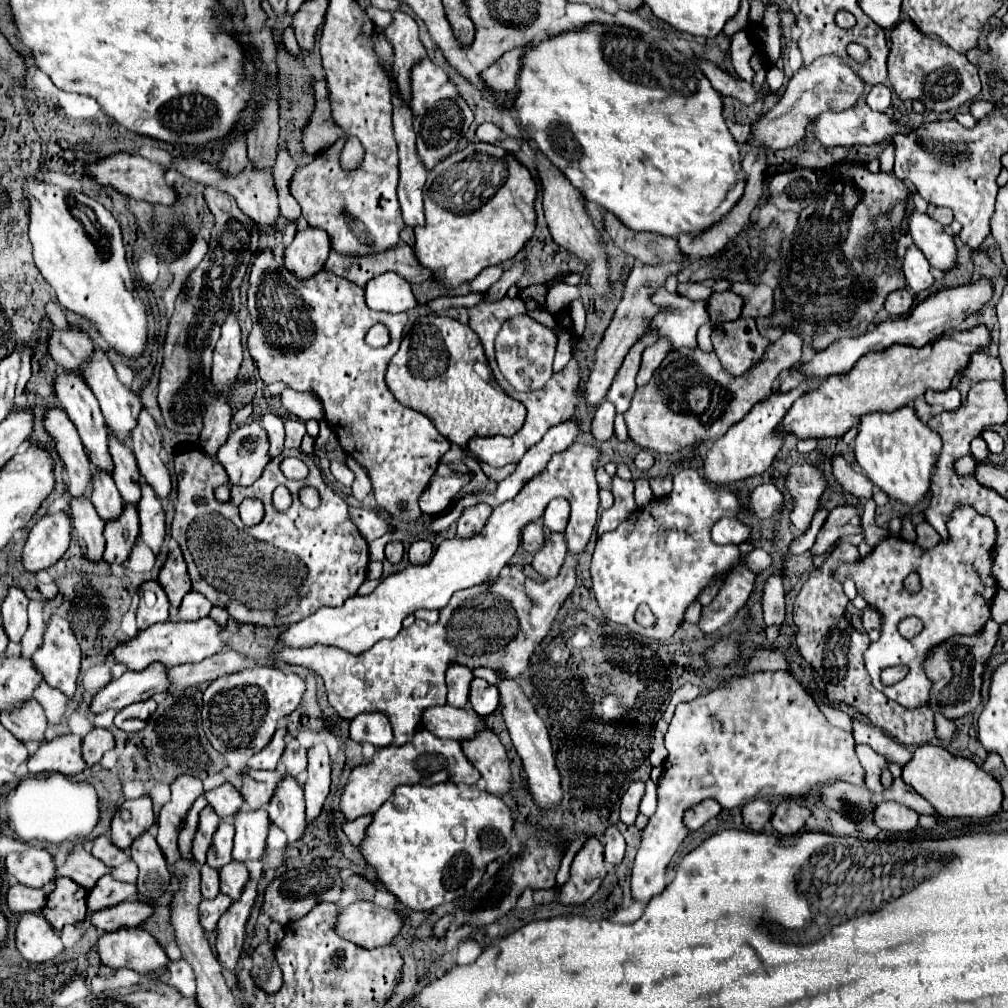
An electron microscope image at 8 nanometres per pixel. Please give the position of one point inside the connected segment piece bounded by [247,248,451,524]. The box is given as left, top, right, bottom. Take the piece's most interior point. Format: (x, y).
(308, 334)

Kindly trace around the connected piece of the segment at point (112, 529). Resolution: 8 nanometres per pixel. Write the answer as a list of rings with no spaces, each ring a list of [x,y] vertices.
[[[125,502],[121,516],[105,522],[103,536],[105,536],[103,560],[113,566],[115,564],[121,566],[127,560],[127,556],[139,536],[139,518],[137,518],[135,506]]]

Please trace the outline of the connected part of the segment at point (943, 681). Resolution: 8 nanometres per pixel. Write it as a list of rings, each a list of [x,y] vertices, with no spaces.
[[[989,620],[979,634],[951,636],[949,640],[941,642],[927,654],[923,666],[925,666],[925,674],[933,682],[929,692],[929,708],[935,714],[943,714],[945,718],[955,720],[977,708],[977,704],[981,702],[979,690],[981,690],[983,666],[997,642],[997,632],[999,632],[999,624],[995,620]]]

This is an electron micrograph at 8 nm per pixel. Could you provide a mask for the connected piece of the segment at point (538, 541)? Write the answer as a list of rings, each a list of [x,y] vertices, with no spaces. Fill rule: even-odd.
[[[529,522],[529,524],[521,530],[521,544],[519,544],[519,546],[521,546],[525,552],[531,552],[531,554],[533,554],[533,550],[537,550],[537,548],[543,544],[543,538],[545,538],[543,528],[541,528],[539,524]]]

